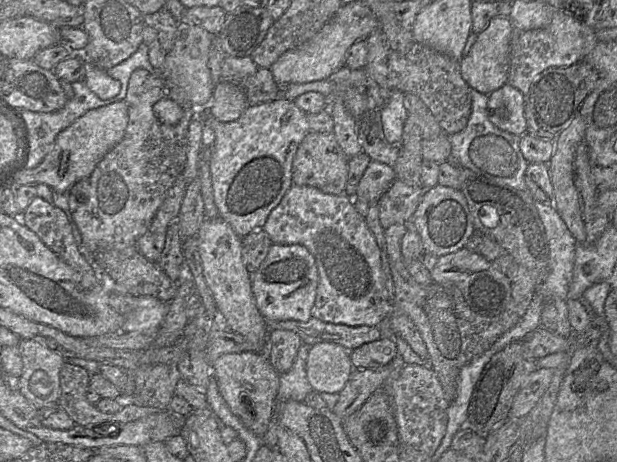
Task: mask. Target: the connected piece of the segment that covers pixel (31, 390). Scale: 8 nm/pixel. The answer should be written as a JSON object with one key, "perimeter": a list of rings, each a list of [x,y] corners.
{"perimeter":[[[21,339],[17,347],[23,361],[19,376],[22,395],[37,409],[56,404],[60,397],[60,371],[66,359],[31,339]]]}

